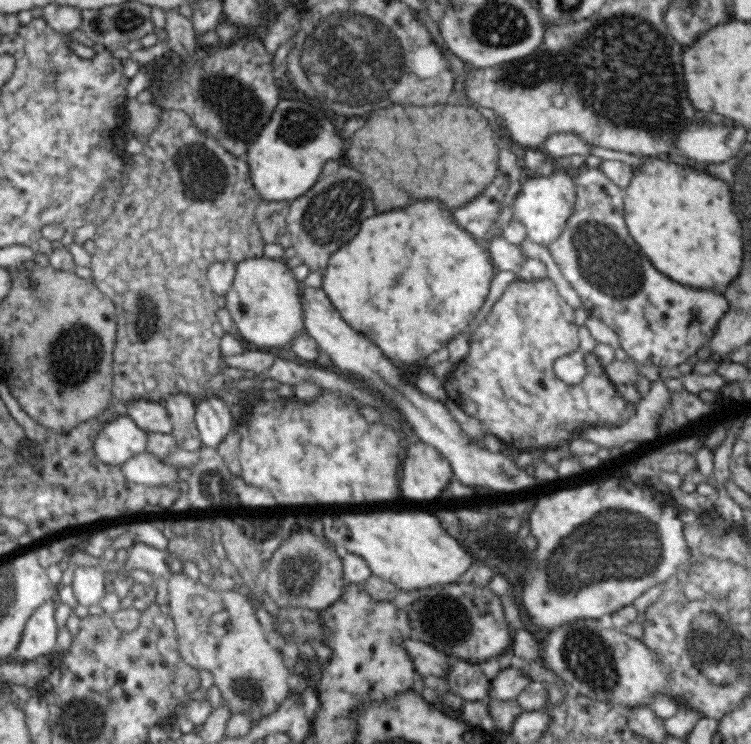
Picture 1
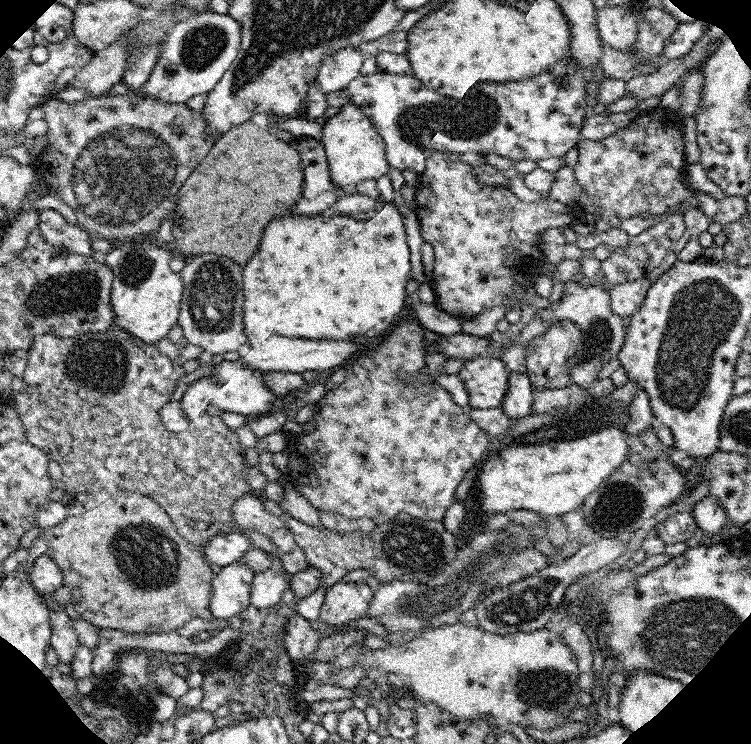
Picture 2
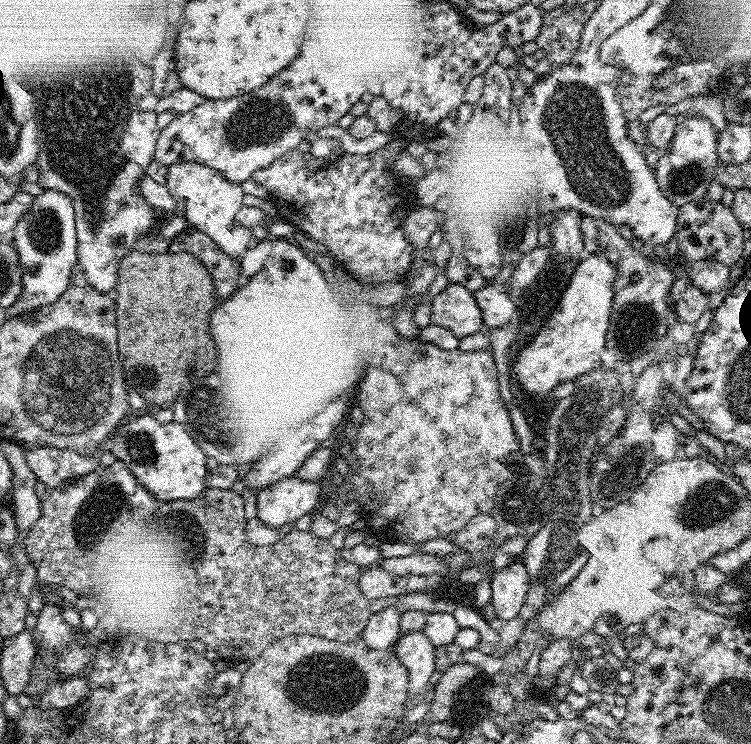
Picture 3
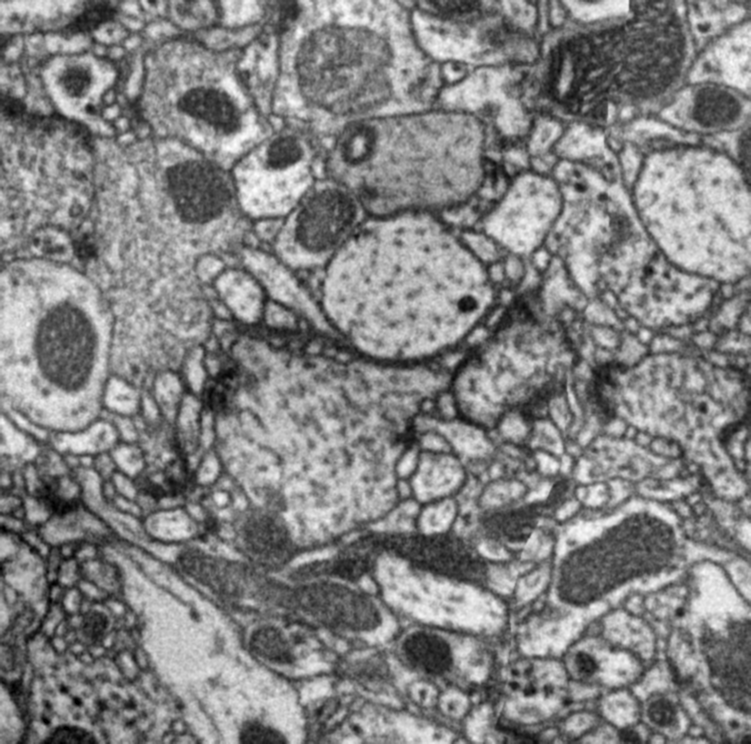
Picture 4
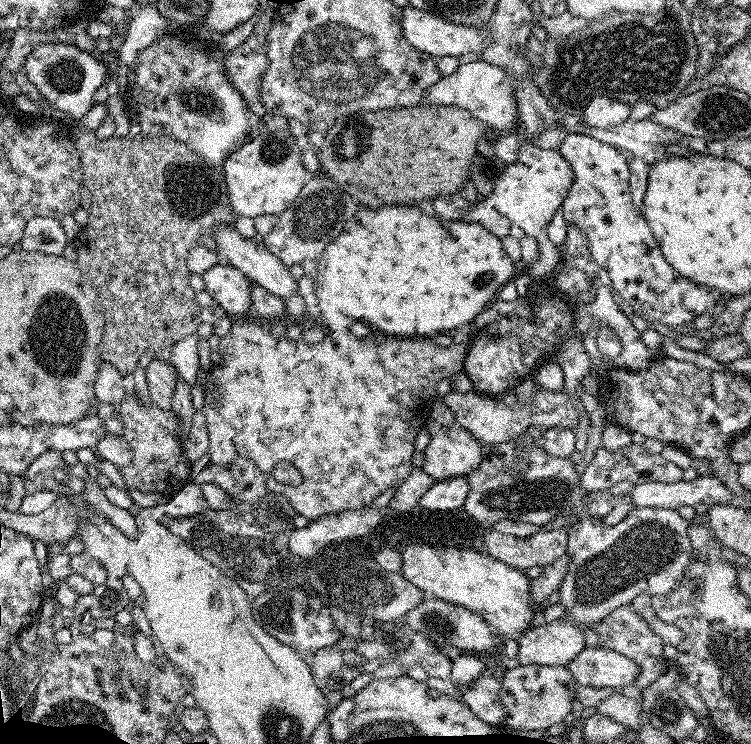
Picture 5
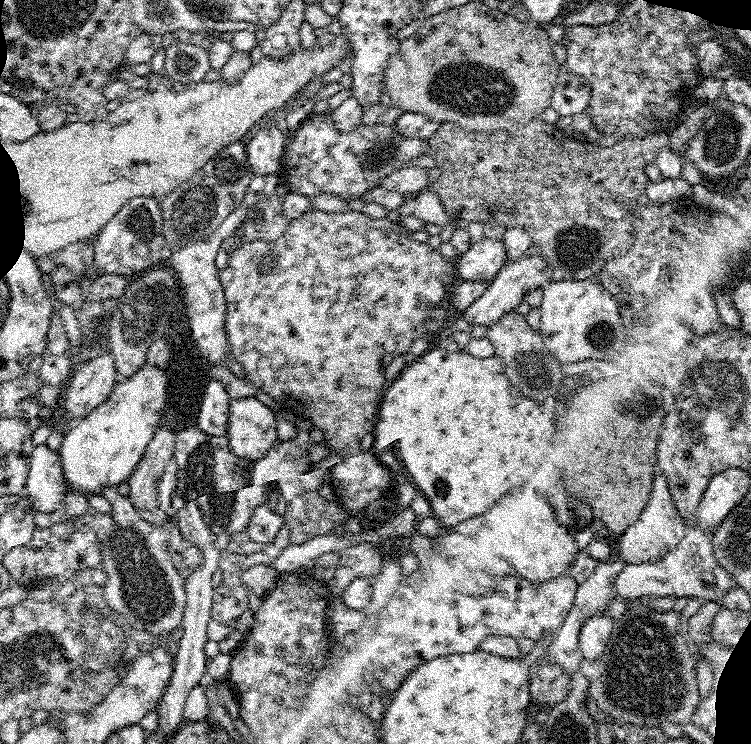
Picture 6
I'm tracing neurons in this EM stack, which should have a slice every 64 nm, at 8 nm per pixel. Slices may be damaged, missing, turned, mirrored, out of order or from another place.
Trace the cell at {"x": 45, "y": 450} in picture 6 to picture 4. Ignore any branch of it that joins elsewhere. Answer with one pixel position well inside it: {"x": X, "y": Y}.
{"x": 600, "y": 557}

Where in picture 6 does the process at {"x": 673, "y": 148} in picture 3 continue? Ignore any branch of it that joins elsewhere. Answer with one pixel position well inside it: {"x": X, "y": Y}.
{"x": 13, "y": 531}

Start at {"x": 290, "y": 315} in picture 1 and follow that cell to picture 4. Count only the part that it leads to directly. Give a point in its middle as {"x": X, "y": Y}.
{"x": 237, "y": 289}

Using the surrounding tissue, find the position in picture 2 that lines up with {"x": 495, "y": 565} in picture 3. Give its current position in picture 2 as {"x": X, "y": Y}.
{"x": 347, "y": 574}

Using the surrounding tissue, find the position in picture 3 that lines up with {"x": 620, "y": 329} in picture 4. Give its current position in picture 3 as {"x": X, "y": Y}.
{"x": 355, "y": 121}

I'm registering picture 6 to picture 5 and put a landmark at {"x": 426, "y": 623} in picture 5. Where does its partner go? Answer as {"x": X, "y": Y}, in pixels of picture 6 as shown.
{"x": 95, "y": 367}

